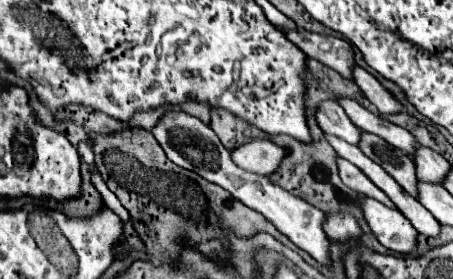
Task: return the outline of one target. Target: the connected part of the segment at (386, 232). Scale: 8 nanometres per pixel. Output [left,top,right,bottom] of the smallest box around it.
[362,198,418,254]

